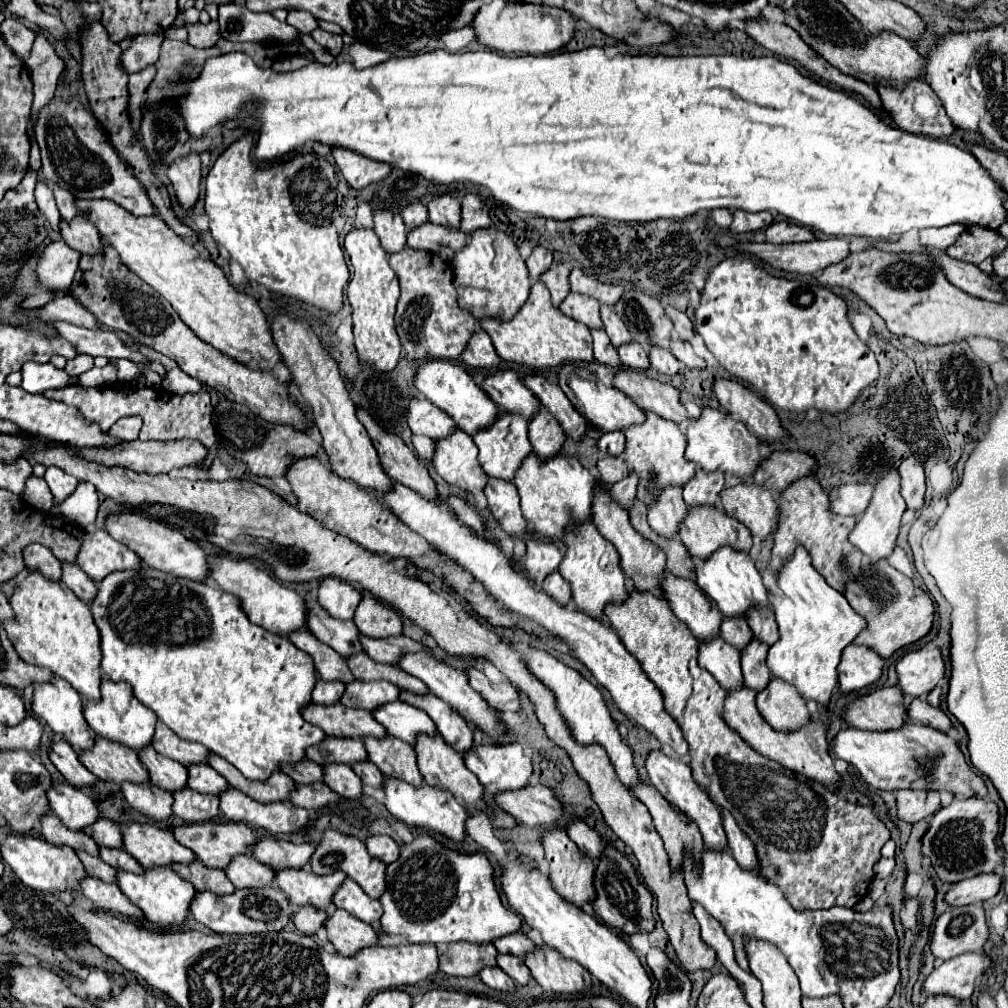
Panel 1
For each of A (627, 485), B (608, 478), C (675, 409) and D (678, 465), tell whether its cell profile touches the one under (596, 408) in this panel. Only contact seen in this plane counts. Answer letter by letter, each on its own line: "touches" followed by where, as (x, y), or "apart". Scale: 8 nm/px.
A: apart
B: apart
C: touches (630, 398)
D: touches (636, 423)

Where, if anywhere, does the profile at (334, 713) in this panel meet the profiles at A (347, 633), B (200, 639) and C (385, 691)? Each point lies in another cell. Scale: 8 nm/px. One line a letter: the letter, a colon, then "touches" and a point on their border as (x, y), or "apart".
A: apart
B: touches (312, 723)
C: touches (355, 707)

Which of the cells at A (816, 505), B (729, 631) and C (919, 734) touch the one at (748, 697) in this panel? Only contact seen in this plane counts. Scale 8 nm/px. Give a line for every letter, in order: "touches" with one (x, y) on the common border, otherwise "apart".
A: apart
B: apart
C: touches (830, 752)

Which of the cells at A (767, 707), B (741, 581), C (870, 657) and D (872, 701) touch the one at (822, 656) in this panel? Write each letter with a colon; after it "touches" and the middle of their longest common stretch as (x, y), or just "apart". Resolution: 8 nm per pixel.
A: touches (791, 685)
B: touches (768, 600)
C: touches (839, 664)
D: apart

